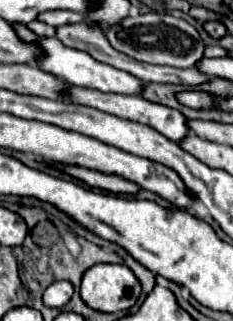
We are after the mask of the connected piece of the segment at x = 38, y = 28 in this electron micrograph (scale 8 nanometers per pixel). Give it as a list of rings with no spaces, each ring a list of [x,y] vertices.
[[[33,20],[33,22],[29,24],[29,28],[31,28],[35,34],[39,34],[39,36],[55,36],[55,32],[57,32],[55,26],[43,24],[43,22],[39,22],[39,20]]]

